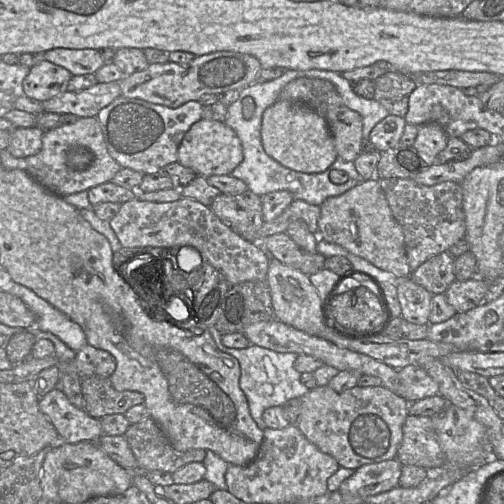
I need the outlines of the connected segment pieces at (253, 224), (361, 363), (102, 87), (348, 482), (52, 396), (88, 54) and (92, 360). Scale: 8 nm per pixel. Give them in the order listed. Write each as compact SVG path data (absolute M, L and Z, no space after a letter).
M249 189L238 195L220 193L210 208L241 237L250 242L258 242L258 230L264 223L260 196Z
M275 318L254 323L244 329L243 334L251 344L264 347L280 353L295 353L298 355L310 355L321 360L325 365L332 366L339 371L353 370L361 375L376 376L381 379L382 385L398 395L399 375L398 370L392 368L370 356L340 348L335 344L318 336L309 335L299 331Z
M120 82L97 83L77 92L65 91L42 101L45 112L71 113L79 118L97 117L99 111L121 96Z
M398 459L366 464L354 471L344 480L338 491L367 498L387 492L397 487L401 476L402 464Z
M58 387L40 398L39 409L53 424L61 441L95 441L103 435L100 419L73 405Z
M54 48L44 53L45 59L66 68L72 75L95 74L104 64L96 49Z
M89 344L76 353L73 365L73 370L81 378L92 375L111 377L115 369L116 359L111 353L95 348Z

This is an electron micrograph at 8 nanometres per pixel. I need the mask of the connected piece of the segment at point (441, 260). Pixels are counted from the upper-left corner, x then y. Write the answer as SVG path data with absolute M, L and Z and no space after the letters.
M442 252L422 263L410 278L432 295L445 293L456 280L454 261L455 258L448 252Z

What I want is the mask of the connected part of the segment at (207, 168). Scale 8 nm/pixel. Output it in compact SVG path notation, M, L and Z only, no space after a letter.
M202 118L194 123L182 139L178 162L191 168L197 176L230 175L243 160L243 148L235 131L224 122Z

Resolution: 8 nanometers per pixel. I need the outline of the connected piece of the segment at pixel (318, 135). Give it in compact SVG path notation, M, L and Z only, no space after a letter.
M278 99L266 108L262 116L261 141L271 158L297 172L324 172L338 157L326 120L304 103Z

